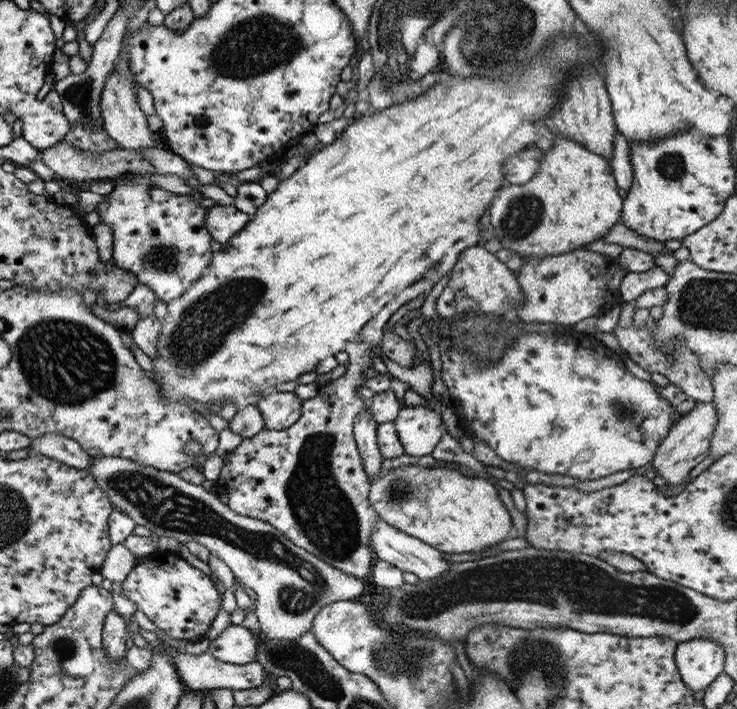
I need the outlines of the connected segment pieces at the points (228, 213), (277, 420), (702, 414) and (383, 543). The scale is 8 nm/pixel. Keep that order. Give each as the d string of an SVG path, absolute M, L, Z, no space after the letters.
M215 205L207 208L205 212L205 229L216 244L229 241L238 234L251 220L251 216L245 214L232 205Z
M273 391L255 402L265 429L280 431L295 423L301 414L301 403L292 392Z
M696 402L689 412L683 414L669 428L659 447L650 460L651 468L657 472L657 482L664 481L667 486L675 486L687 478L687 474L707 456L710 439L713 437L717 414L712 402Z
M381 519L375 522L375 528L369 537L371 537L369 547L371 547L375 559L388 562L402 572L411 572L411 574L415 574L418 580L435 580L437 576L445 574L453 566L451 561L445 560L444 552L425 544L418 538L407 536L405 532L399 532L397 528L385 524Z

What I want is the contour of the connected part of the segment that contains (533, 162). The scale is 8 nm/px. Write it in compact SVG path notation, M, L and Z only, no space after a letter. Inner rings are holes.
M535 146L525 148L517 152L515 157L511 157L507 164L504 165L504 176L509 185L523 185L539 171L543 152L537 150Z

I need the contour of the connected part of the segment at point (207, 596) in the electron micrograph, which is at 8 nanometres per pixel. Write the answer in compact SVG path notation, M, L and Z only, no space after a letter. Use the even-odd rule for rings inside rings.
M155 551L144 556L120 584L121 594L131 600L153 624L172 639L192 641L205 636L220 608L215 580L191 566L176 553Z

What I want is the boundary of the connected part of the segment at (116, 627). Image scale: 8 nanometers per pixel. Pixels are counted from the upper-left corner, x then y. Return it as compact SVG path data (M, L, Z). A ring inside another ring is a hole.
M111 609L107 612L107 617L103 619L103 628L101 629L102 647L106 656L120 664L126 653L125 640L128 639L123 621L123 618Z

